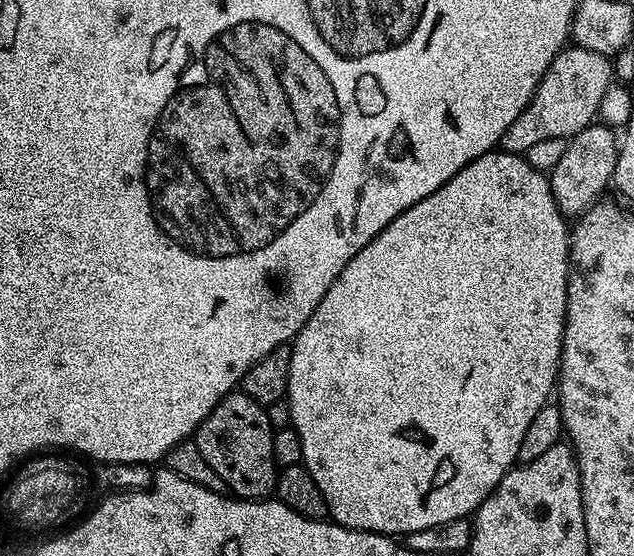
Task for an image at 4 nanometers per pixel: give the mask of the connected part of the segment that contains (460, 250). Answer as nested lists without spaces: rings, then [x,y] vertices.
[[[496,148],[489,154],[482,154],[480,158],[473,160],[465,168],[461,168],[461,172],[457,172],[457,176],[453,176],[453,180],[441,184],[441,188],[437,188],[437,192],[433,192],[429,196],[425,196],[425,200],[413,204],[413,208],[405,208],[405,212],[401,212],[401,216],[394,218],[376,238],[369,240],[369,244],[365,244],[365,248],[361,248],[361,252],[357,252],[353,256],[353,260],[349,260],[349,264],[345,264],[345,268],[341,268],[341,276],[337,276],[337,280],[333,280],[329,292],[325,292],[321,304],[317,304],[313,316],[309,316],[309,320],[305,320],[303,327],[295,333],[294,339],[290,343],[291,359],[287,369],[285,401],[289,404],[291,426],[294,427],[301,440],[302,465],[306,466],[307,471],[313,476],[317,488],[321,488],[321,496],[325,496],[325,504],[330,517],[338,525],[347,526],[351,530],[369,530],[372,534],[406,536],[413,532],[421,532],[421,528],[433,528],[437,524],[449,524],[449,520],[474,515],[475,511],[479,509],[479,505],[493,492],[493,488],[497,488],[500,480],[507,475],[508,470],[516,465],[521,448],[521,436],[525,436],[525,428],[529,428],[533,416],[537,416],[537,412],[541,412],[541,408],[548,405],[550,398],[547,397],[550,394],[552,397],[557,386],[559,357],[563,351],[563,329],[567,319],[567,275],[571,261],[571,236],[568,219],[559,213],[557,204],[553,200],[550,177],[544,171],[542,174],[533,163],[526,162],[527,160],[522,154],[509,154],[502,148]]]

